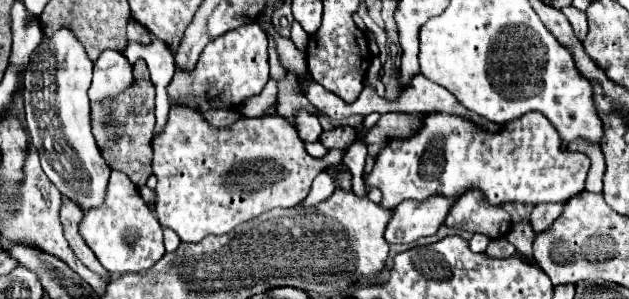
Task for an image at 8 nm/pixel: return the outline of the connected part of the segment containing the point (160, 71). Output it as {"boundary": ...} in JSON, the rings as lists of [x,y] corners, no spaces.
{"boundary":[[[152,38],[148,46],[140,46],[130,42],[126,58],[130,62],[136,62],[138,58],[144,58],[152,76],[152,82],[156,86],[156,134],[162,130],[162,126],[168,120],[170,100],[166,98],[166,86],[170,84],[174,76],[174,56],[166,48],[164,42]]]}

